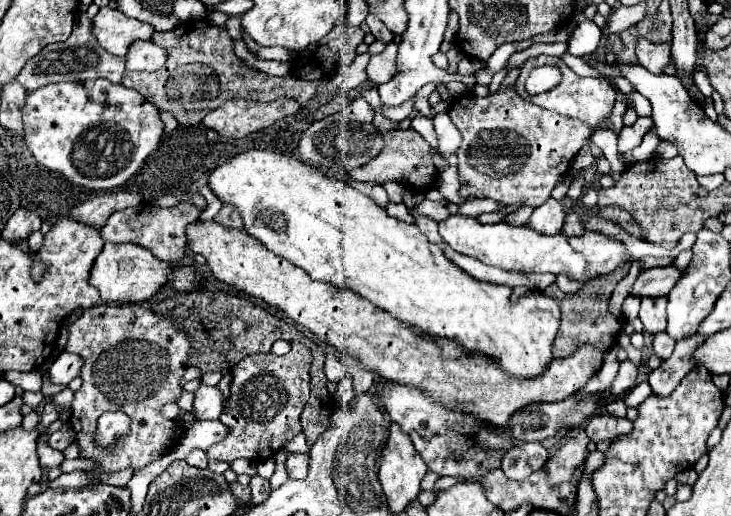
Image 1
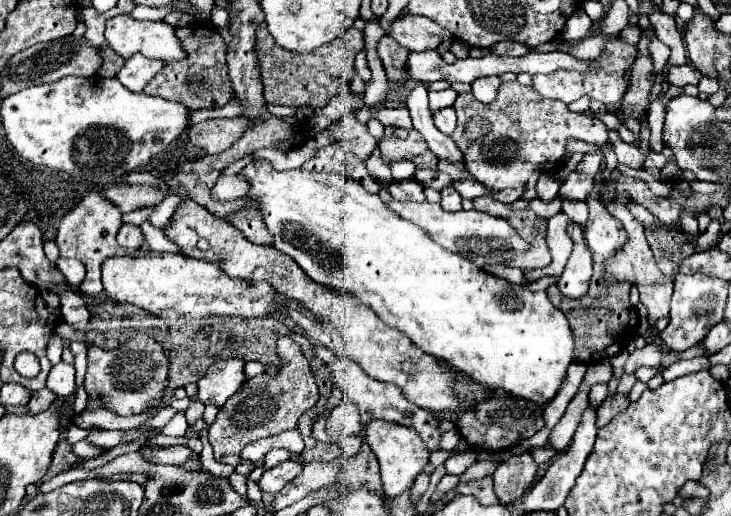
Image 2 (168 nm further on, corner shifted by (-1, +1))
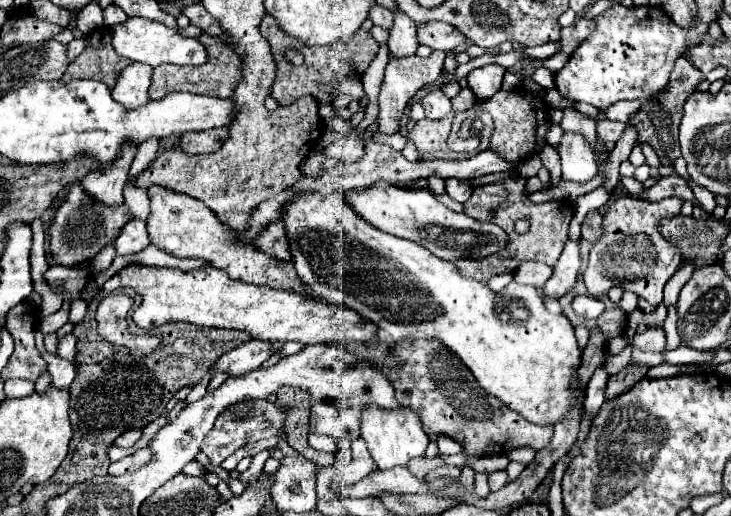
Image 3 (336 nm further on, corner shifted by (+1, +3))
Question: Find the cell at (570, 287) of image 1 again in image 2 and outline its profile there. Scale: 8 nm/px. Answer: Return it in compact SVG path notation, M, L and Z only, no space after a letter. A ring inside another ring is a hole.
M570 224L566 232L572 238L574 248L556 286L568 298L582 298L588 292L588 282L592 276L592 254L586 246L582 228L578 224Z

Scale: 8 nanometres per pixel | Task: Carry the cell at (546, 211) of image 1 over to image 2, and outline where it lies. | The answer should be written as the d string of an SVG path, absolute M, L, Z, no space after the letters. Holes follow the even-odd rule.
M570 172L566 182L560 186L560 196L562 200L586 200L586 196L590 194L594 186L594 178L588 174L580 174L580 172Z

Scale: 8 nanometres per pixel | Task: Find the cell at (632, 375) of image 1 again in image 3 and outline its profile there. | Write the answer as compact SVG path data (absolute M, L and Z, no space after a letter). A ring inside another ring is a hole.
M648 328L644 334L634 336L632 346L640 348L640 350L650 350L650 352L664 352L666 350L664 330L662 328Z

